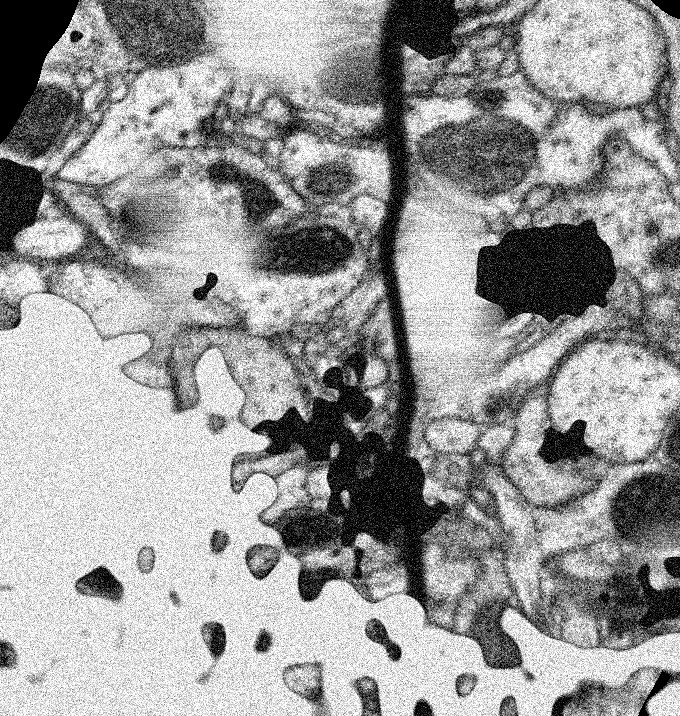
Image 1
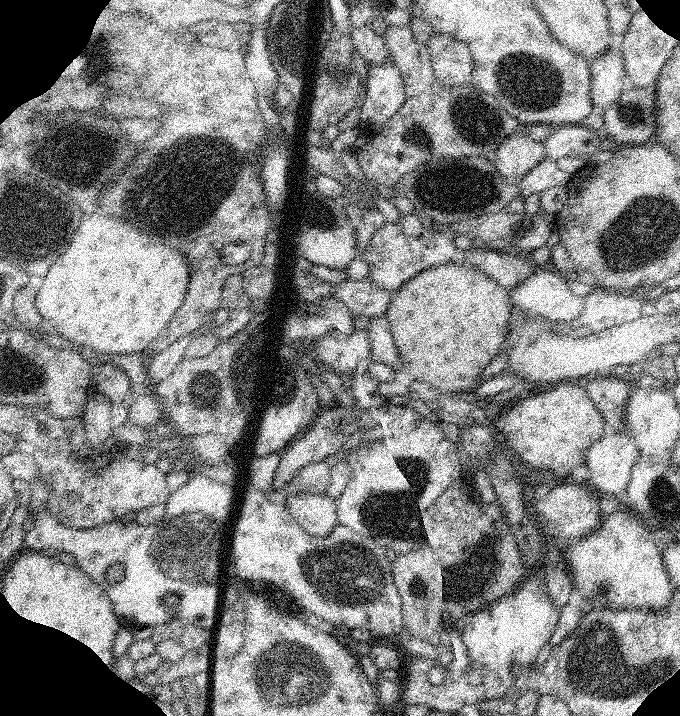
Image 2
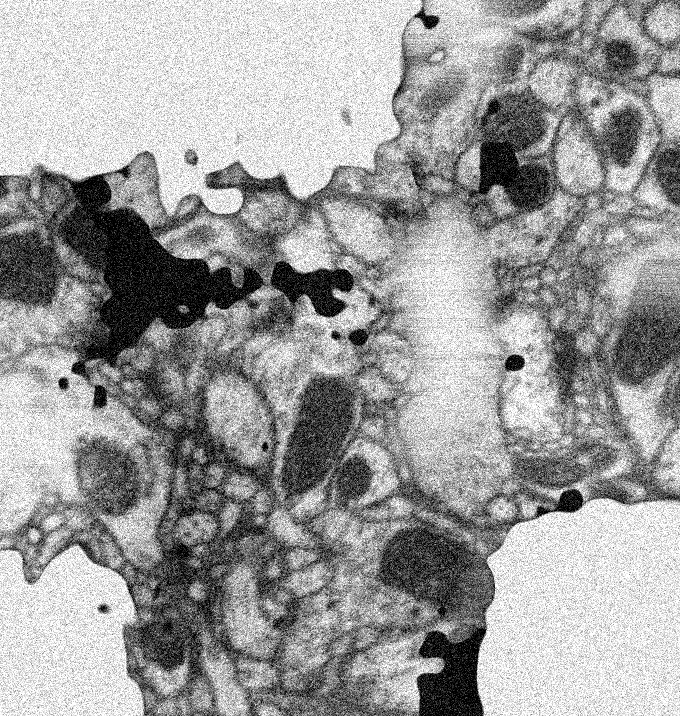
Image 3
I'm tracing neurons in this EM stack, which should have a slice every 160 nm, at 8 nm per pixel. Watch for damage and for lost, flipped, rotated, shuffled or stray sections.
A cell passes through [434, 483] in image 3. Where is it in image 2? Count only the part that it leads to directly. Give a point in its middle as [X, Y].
[452, 321]

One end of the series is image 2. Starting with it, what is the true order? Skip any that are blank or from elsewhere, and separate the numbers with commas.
2, 1, 3

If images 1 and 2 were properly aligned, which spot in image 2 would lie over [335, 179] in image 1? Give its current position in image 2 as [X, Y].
[350, 577]

